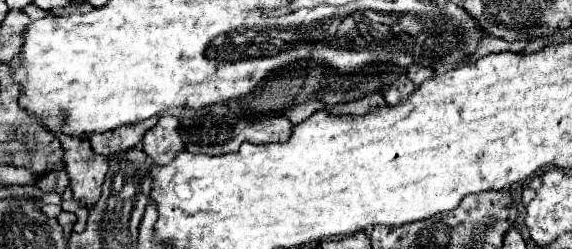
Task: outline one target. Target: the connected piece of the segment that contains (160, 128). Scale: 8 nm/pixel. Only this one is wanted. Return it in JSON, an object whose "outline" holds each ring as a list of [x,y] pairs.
{"outline":[[[172,115],[160,117],[160,121],[144,135],[142,149],[156,165],[168,165],[176,153],[184,149],[178,135],[178,119]]]}

